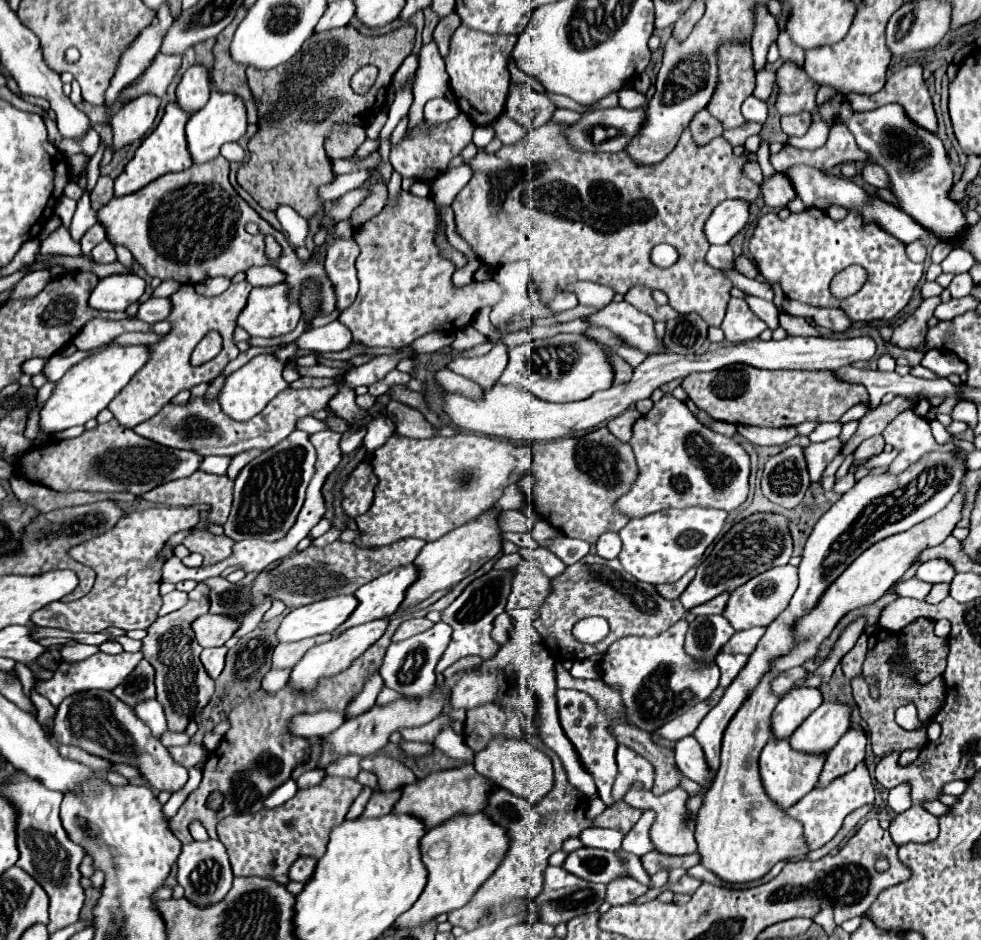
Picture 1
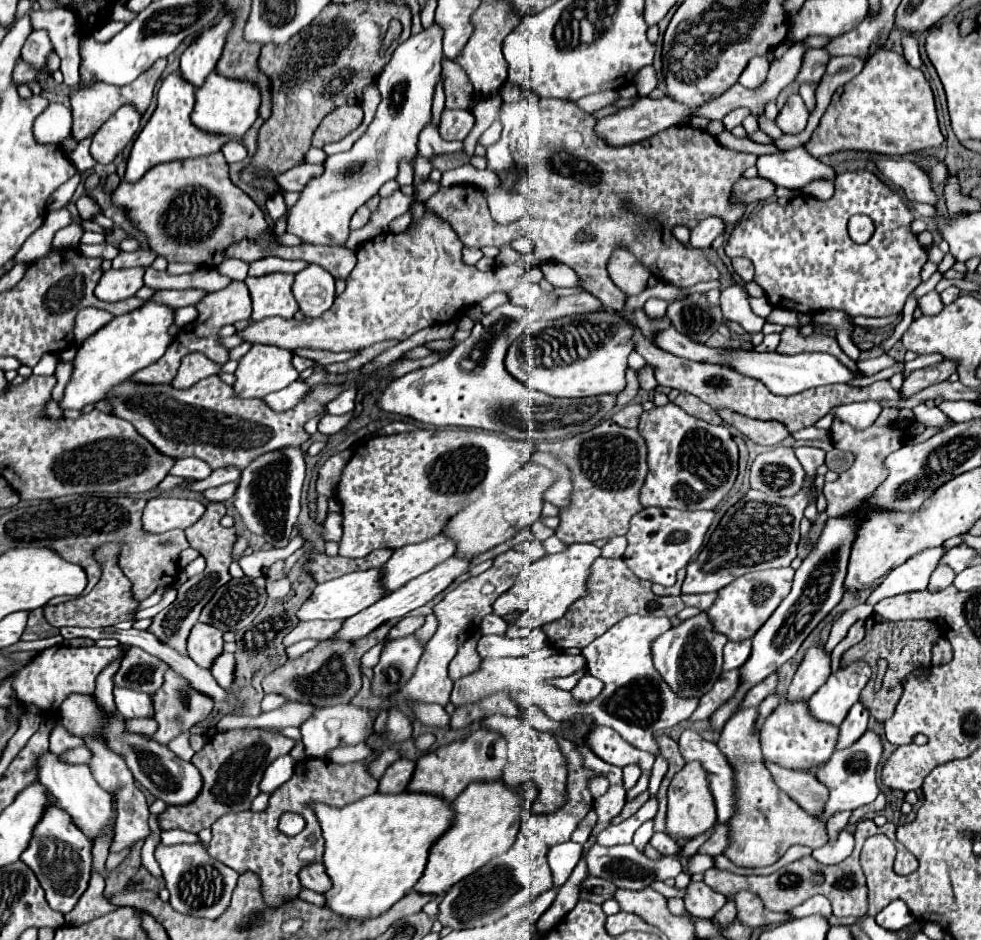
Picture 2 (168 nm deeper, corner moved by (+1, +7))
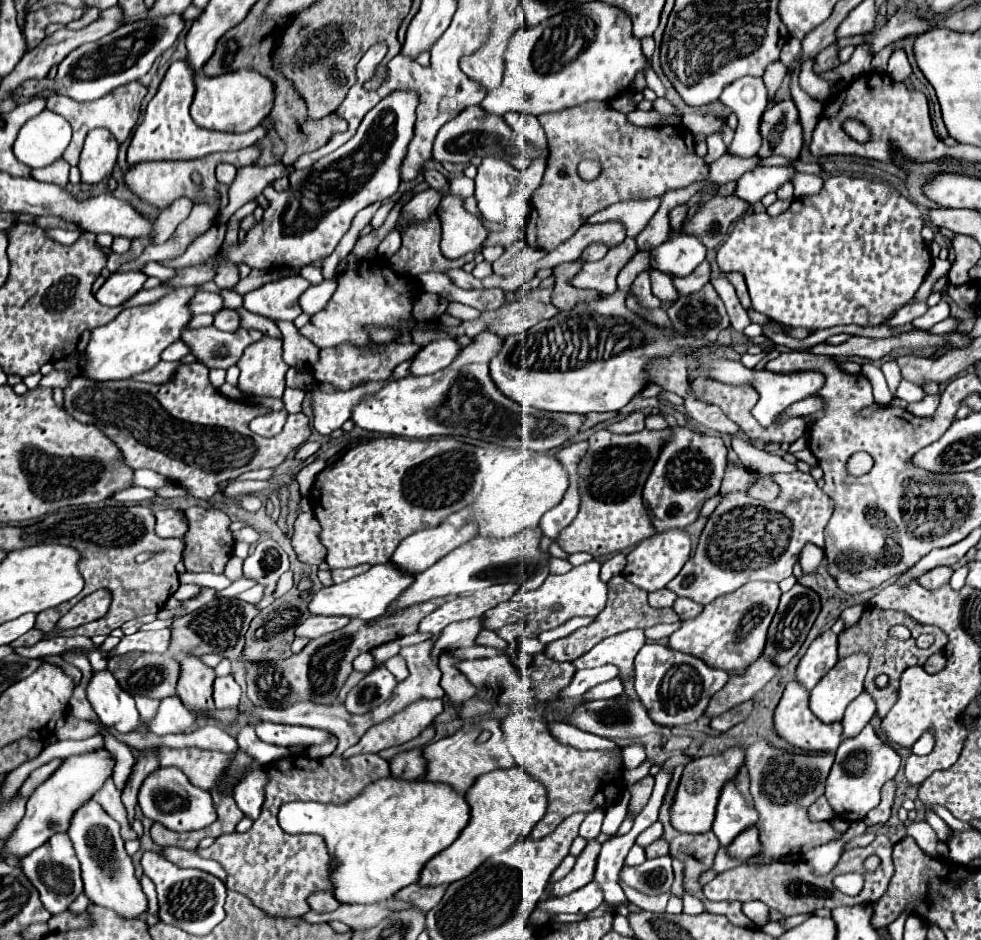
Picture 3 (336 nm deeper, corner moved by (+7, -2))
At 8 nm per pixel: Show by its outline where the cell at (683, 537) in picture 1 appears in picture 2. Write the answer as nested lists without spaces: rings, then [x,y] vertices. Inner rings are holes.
[[[647,507],[631,519],[631,527],[627,533],[629,545],[623,555],[623,561],[639,579],[671,587],[675,583],[675,573],[685,567],[701,549],[713,517],[713,511],[687,513],[679,509]]]

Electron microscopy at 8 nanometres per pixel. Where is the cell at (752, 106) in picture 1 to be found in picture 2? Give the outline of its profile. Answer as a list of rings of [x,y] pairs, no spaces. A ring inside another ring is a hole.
[[[733,109],[731,113],[727,113],[727,115],[723,117],[723,127],[725,127],[727,131],[731,131],[733,127],[741,125],[741,121],[743,121],[747,115],[749,115],[747,109]]]

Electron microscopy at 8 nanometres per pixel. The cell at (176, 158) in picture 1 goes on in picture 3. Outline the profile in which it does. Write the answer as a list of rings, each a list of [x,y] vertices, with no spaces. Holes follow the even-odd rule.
[[[185,60],[173,62],[153,96],[153,100],[147,104],[145,118],[137,126],[131,146],[127,150],[127,164],[135,166],[139,162],[163,162],[163,160],[195,160],[205,158],[215,152],[235,152],[247,146],[253,146],[257,140],[265,136],[265,128],[257,126],[245,134],[227,134],[227,132],[211,132],[195,126],[195,122],[189,116],[189,106],[195,94],[193,84],[193,70]]]

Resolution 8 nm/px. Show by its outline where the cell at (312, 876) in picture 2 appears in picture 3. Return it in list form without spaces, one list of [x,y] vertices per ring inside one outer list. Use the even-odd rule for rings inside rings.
[[[317,890],[313,892],[309,898],[307,898],[311,910],[315,912],[333,912],[335,908],[339,908],[339,902],[335,902],[333,894],[331,892],[325,892],[325,890]]]

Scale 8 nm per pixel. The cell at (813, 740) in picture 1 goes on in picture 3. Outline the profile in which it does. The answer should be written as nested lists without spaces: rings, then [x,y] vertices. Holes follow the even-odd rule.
[[[851,654],[845,660],[839,660],[811,690],[811,712],[825,724],[841,722],[847,704],[863,692],[867,666],[867,654]]]

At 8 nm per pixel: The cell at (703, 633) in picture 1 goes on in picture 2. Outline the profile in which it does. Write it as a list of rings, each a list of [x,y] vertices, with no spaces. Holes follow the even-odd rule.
[[[699,613],[697,617],[691,617],[691,619],[683,621],[681,625],[665,631],[663,635],[659,635],[651,643],[653,665],[675,695],[679,695],[679,697],[701,697],[713,687],[713,683],[721,675],[725,643],[727,643],[727,639],[721,633],[715,633],[711,629],[707,615]],[[689,687],[695,687],[697,695],[683,695],[683,693],[687,693],[685,689],[689,689]]]

